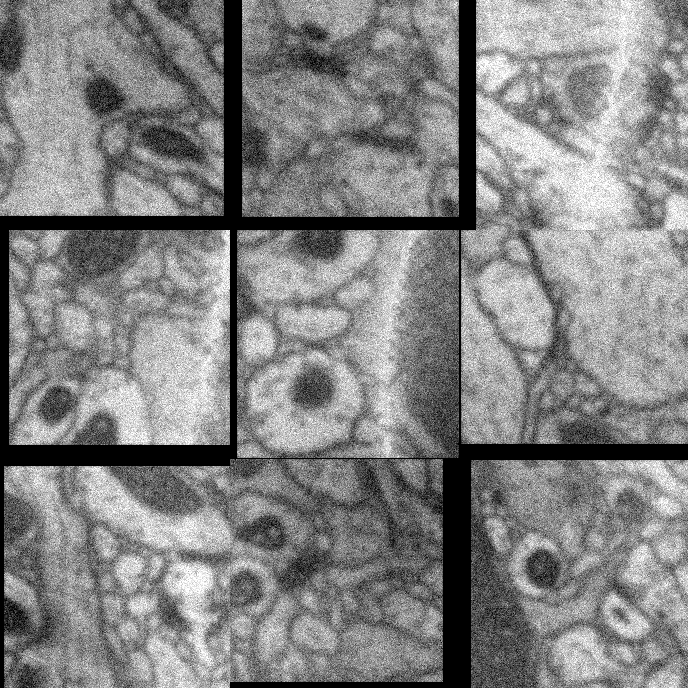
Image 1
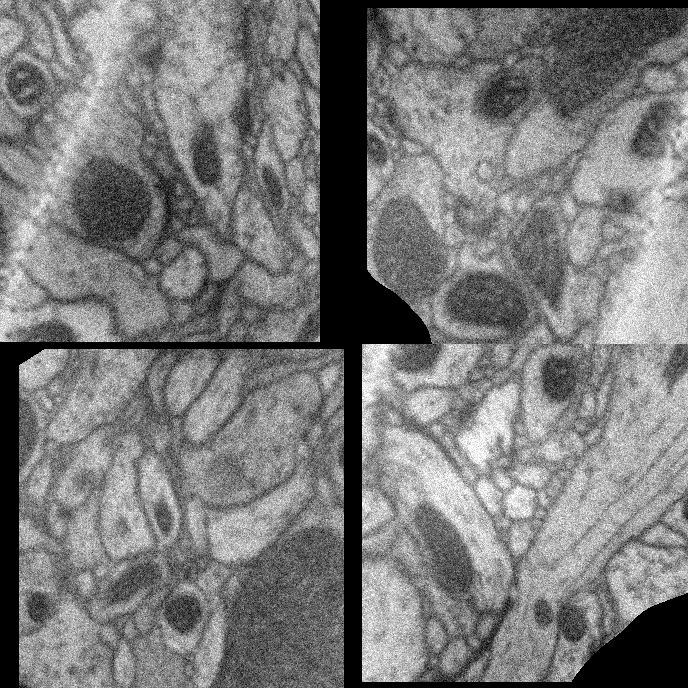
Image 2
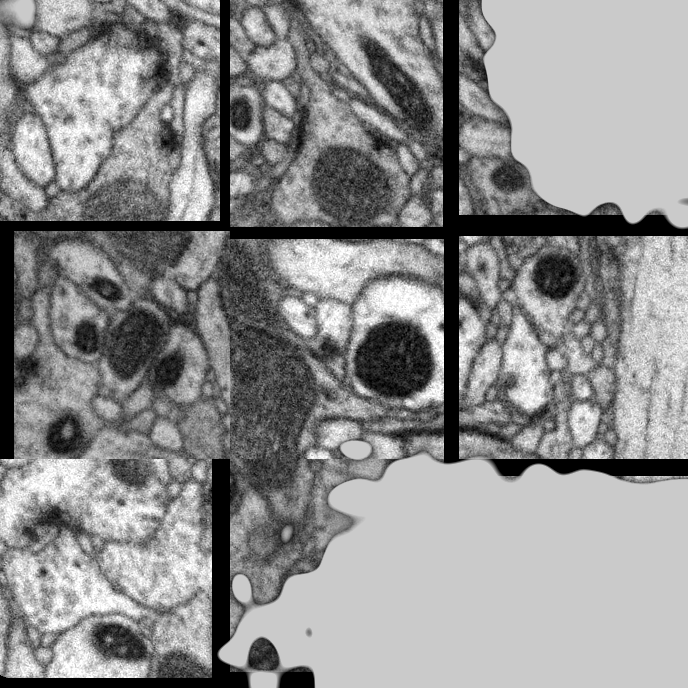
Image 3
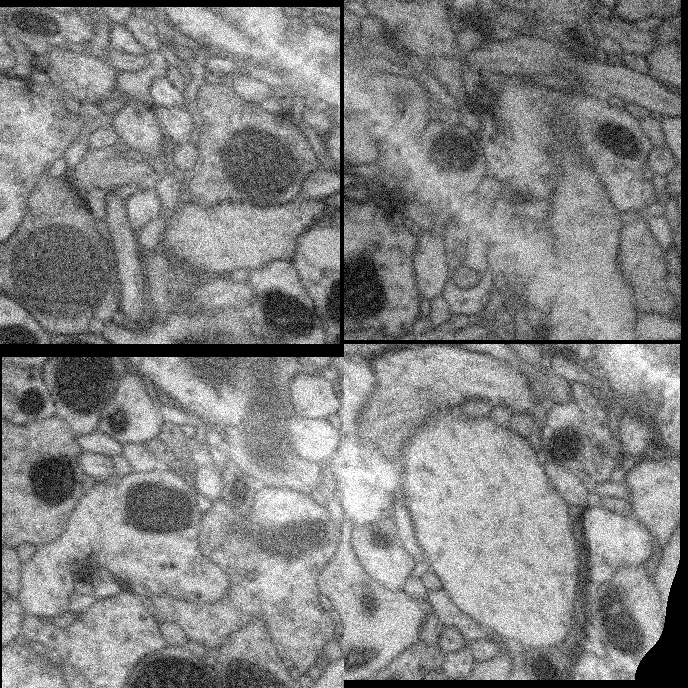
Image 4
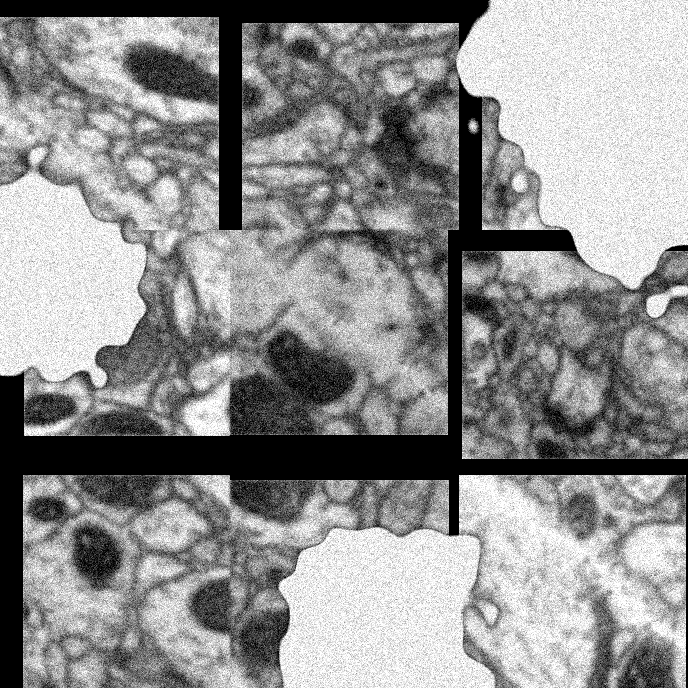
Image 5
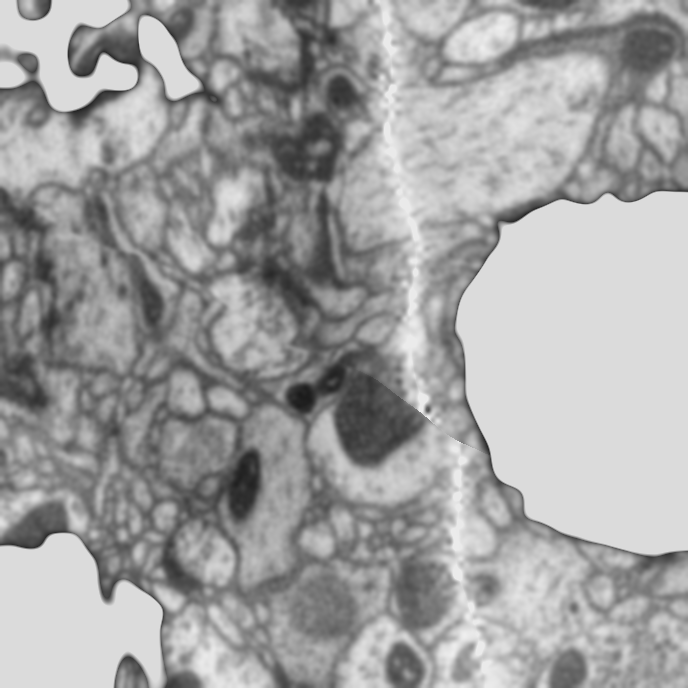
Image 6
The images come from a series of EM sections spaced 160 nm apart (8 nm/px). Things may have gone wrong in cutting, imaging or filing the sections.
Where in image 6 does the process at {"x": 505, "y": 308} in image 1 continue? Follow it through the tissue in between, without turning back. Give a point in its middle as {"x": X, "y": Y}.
{"x": 484, "y": 39}

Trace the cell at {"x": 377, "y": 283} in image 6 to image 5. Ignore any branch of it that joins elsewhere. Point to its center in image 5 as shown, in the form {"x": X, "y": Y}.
{"x": 401, "y": 510}

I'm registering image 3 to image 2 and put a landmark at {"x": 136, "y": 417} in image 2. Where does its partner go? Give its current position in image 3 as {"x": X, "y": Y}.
{"x": 42, "y": 239}

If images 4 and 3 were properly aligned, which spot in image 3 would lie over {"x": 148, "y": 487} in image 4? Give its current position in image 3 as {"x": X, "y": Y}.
{"x": 166, "y": 457}

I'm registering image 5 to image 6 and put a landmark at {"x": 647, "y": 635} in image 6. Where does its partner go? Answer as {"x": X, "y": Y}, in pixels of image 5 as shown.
{"x": 31, "y": 680}

